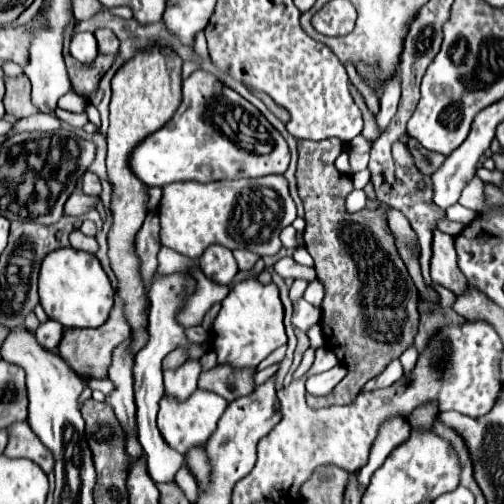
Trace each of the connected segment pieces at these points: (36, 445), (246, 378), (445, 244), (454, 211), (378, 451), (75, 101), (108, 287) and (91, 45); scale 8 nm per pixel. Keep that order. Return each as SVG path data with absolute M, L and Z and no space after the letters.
M17 421L9 425L7 431L9 431L9 443L5 449L7 457L25 457L35 461L45 473L53 471L55 463L53 453L41 443L41 439L37 439L27 421Z
M217 365L215 369L201 373L199 389L217 393L227 401L235 401L237 397L249 395L253 391L253 375L255 369L237 371L229 365Z
M435 229L431 249L433 249L433 257L431 257L433 283L439 283L439 285L451 289L455 295L465 293L467 283L457 267L457 253L453 247L453 237Z
M451 205L447 211L447 217L451 219L451 221L459 221L459 223L463 223L463 225L467 225L473 217L475 217L475 213L471 211L471 209L467 209L467 207L463 207L463 205Z
M395 417L393 421L389 421L381 433L379 433L379 441L375 441L375 447L371 449L369 455L369 463L359 471L359 485L367 487L369 485L369 477L373 475L375 469L379 469L383 465L383 461L387 459L387 455L401 443L405 443L411 435L411 427L407 421L403 421L401 417Z
M69 91L65 93L61 99L59 99L59 107L61 109L67 109L67 111L75 111L75 113L83 113L85 107L87 107L87 99Z
M57 249L43 259L39 273L39 297L49 319L65 327L101 327L115 305L115 289L99 259L85 251Z
M83 31L83 33L75 33L73 41L71 41L71 49L73 49L73 57L81 63L91 63L97 57L97 41L93 37L93 33Z

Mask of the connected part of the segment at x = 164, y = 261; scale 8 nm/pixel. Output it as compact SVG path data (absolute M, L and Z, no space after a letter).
M161 247L159 251L159 267L157 271L161 273L173 273L173 271L191 271L191 267L195 267L193 259L187 259L185 255L169 249L169 247Z

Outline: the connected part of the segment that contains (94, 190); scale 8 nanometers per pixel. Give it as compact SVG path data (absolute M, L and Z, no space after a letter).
M87 171L83 175L83 193L87 195L99 195L101 193L101 183L99 183L99 177L91 171Z

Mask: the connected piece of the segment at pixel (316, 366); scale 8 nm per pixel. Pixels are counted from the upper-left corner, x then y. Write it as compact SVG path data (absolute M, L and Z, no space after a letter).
M319 347L319 349L315 351L315 363L313 363L313 367L311 367L309 371L325 371L325 369L329 369L329 367L335 367L337 363L339 363L337 357L335 357L329 349Z

